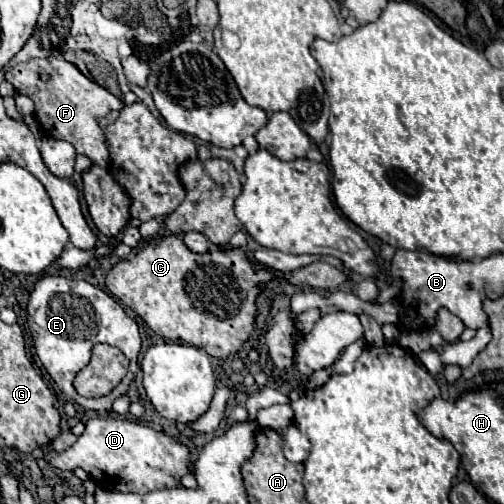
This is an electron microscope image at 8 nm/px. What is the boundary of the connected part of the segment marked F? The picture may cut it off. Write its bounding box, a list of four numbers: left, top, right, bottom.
[5,58,125,168]

